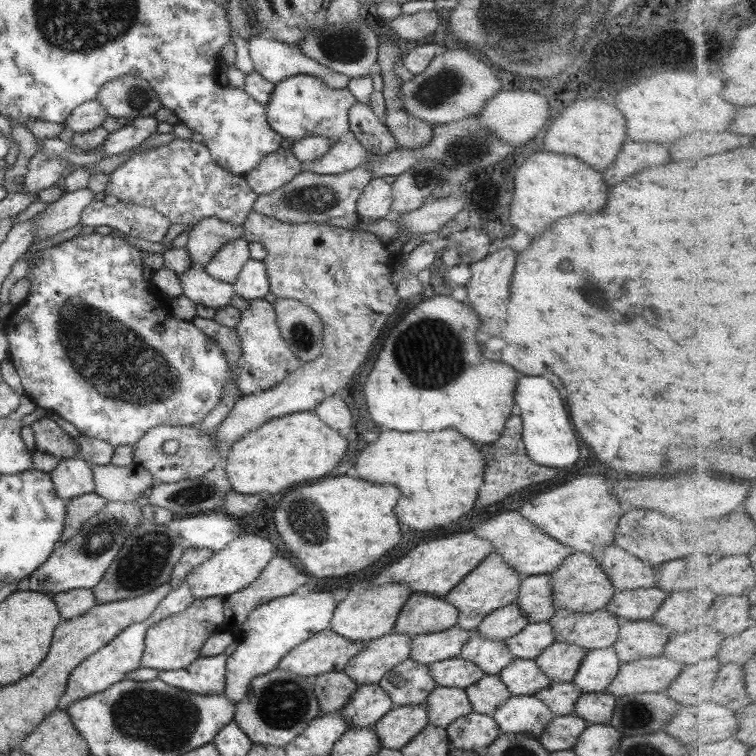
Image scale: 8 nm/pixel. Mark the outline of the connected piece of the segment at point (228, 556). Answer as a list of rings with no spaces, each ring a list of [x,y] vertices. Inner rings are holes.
[[[243,534],[228,542],[220,551],[214,552],[205,562],[191,569],[185,577],[185,582],[195,599],[226,597],[251,584],[275,555],[275,547],[265,536]]]

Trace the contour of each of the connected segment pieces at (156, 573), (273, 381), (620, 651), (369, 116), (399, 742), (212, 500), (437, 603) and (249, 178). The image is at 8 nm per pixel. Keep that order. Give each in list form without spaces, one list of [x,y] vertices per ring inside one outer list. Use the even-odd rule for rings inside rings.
[[[141,518],[133,532],[125,538],[119,552],[114,556],[101,580],[90,588],[96,604],[113,602],[123,598],[137,598],[155,590],[169,580],[169,570],[177,564],[189,542],[179,536],[179,532],[157,526],[155,522]],[[119,578],[119,580],[117,580]]]
[[[265,299],[250,300],[247,308],[240,311],[240,320],[234,329],[241,344],[238,379],[236,380],[239,396],[268,390],[304,366],[285,344],[277,328],[276,313],[272,304]]]
[[[651,620],[621,621],[617,640],[612,648],[619,662],[631,662],[647,657],[661,656],[671,632]]]
[[[359,101],[353,103],[347,116],[349,131],[369,154],[383,155],[396,148],[395,138],[368,105]]]
[[[423,705],[393,706],[374,725],[379,746],[400,750],[413,735],[427,726],[427,713]]]
[[[222,463],[215,464],[209,472],[193,480],[171,483],[153,481],[146,502],[152,506],[171,510],[171,513],[179,518],[209,508],[215,510],[221,505],[223,496],[231,490],[227,480]]]
[[[411,593],[399,610],[393,633],[424,635],[455,627],[457,609],[443,598]]]
[[[280,146],[243,177],[255,194],[267,194],[300,173],[300,163],[288,148]]]

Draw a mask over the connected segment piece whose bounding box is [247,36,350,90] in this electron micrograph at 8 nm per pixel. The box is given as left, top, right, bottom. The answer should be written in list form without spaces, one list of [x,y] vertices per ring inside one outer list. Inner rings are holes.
[[[250,37],[247,40],[248,53],[253,63],[254,71],[260,74],[267,82],[271,82],[276,85],[277,82],[281,82],[284,78],[292,77],[296,74],[305,74],[315,78],[321,79],[329,88],[346,88],[350,78],[339,74],[339,72],[333,72],[333,70],[327,70],[325,66],[321,66],[319,62],[315,62],[311,58],[307,58],[299,48],[293,48],[289,44],[276,41],[275,39],[265,37]]]

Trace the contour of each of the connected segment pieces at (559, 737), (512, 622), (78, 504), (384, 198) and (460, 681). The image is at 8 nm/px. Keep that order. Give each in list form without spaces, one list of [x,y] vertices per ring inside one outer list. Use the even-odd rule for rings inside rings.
[[[573,712],[565,716],[554,716],[534,738],[550,753],[571,749],[577,737],[587,726],[583,719]]]
[[[515,603],[493,610],[477,624],[475,631],[485,639],[505,640],[527,626],[525,616],[521,615]]]
[[[93,492],[69,500],[66,504],[63,532],[57,545],[60,546],[69,540],[87,519],[100,513],[101,508],[105,507],[105,502],[103,498],[96,496]]]
[[[373,177],[356,199],[356,212],[358,218],[381,219],[391,215],[392,192],[390,184],[381,177]]]
[[[450,658],[427,665],[431,679],[437,687],[465,687],[477,682],[484,674],[477,665],[461,659]]]

